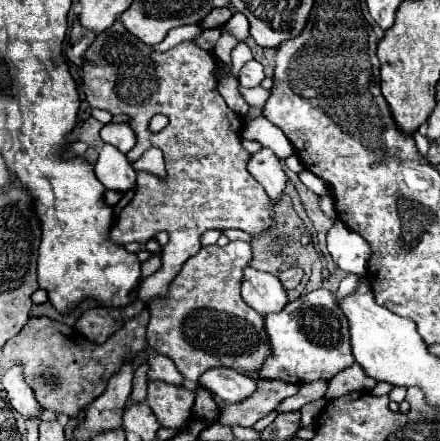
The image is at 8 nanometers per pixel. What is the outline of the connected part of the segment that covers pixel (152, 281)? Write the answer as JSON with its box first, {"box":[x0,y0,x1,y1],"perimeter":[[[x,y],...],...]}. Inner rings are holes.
{"box":[83,21,275,303],"perimeter":[[[115,21],[105,33],[97,35],[97,39],[89,45],[85,59],[83,59],[83,87],[85,95],[91,107],[105,109],[111,115],[127,115],[129,125],[137,137],[137,145],[127,153],[127,161],[135,163],[147,149],[157,147],[163,151],[165,165],[167,165],[167,181],[165,185],[157,187],[137,187],[141,193],[159,193],[159,199],[147,199],[141,195],[141,199],[133,199],[127,207],[123,207],[119,215],[117,227],[111,231],[111,239],[119,245],[123,243],[147,243],[153,239],[155,233],[165,231],[169,235],[169,243],[165,245],[161,259],[163,267],[144,279],[139,289],[141,303],[147,303],[149,297],[159,297],[167,293],[167,287],[171,279],[181,271],[183,263],[195,255],[201,245],[199,237],[207,229],[241,229],[247,233],[263,233],[275,227],[275,221],[271,217],[271,205],[265,189],[261,189],[261,183],[257,183],[249,171],[247,171],[247,159],[249,153],[241,147],[239,135],[243,127],[243,119],[235,115],[223,101],[223,97],[217,91],[217,79],[211,73],[215,69],[213,55],[209,51],[199,49],[193,41],[183,41],[177,47],[169,49],[167,53],[153,53],[149,45],[137,41],[133,35],[125,31],[121,21]],[[157,113],[163,113],[169,117],[169,125],[161,133],[151,133],[147,129],[149,119]]]}

